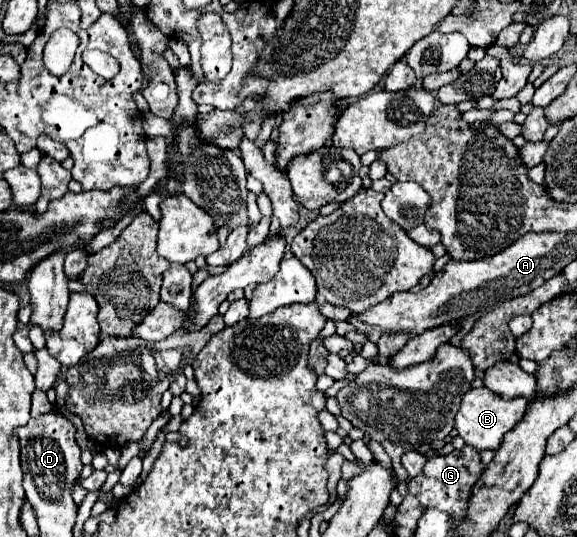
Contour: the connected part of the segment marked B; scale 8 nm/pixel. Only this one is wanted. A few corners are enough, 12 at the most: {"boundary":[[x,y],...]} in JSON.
{"boundary":[[469,389],[455,415],[465,445],[499,449],[529,399]]}

